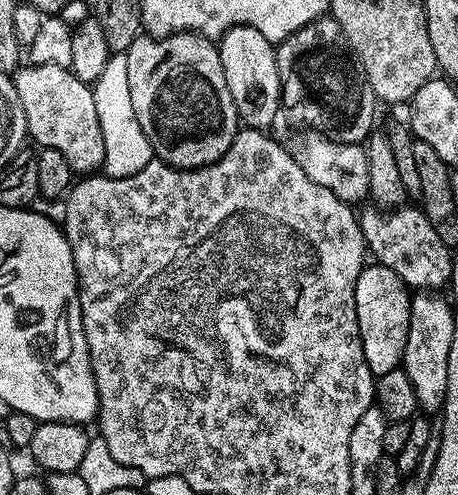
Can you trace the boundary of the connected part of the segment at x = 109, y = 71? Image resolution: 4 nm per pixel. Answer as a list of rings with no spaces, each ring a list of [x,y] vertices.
[[[111,54],[108,65],[104,65],[104,73],[100,73],[100,77],[92,84],[92,90],[96,101],[96,117],[100,117],[100,133],[104,133],[104,161],[101,170],[111,179],[127,179],[140,173],[140,169],[144,169],[144,165],[148,165],[155,158],[155,154],[132,109],[125,54]]]

